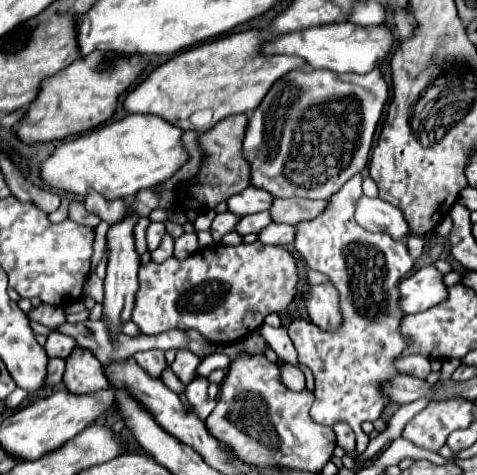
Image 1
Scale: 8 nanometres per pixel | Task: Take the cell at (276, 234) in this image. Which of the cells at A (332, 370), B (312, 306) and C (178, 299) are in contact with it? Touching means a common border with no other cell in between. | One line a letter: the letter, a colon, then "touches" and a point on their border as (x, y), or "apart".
A: touches (294, 235)
B: apart
C: touches (271, 244)

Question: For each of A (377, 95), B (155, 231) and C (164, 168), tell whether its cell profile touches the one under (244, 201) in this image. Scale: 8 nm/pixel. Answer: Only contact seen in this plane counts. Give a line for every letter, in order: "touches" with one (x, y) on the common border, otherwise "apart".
A: touches (262, 189)
B: apart
C: apart

